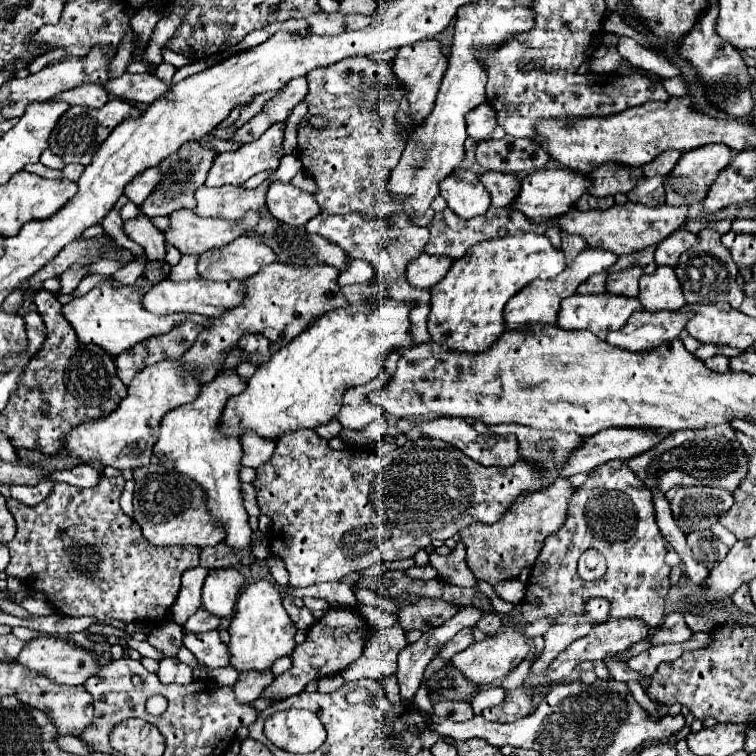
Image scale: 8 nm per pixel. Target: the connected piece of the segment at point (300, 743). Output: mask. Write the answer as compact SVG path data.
M283 710L265 722L265 736L287 752L313 752L325 742L325 728L309 710Z

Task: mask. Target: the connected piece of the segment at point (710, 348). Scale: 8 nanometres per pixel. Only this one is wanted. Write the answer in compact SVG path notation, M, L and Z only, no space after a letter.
M703 344L693 356L697 356L699 360L707 360L707 358L713 358L713 356L733 358L733 356L739 356L739 354L741 354L739 348L721 348L721 346L715 346L715 344Z

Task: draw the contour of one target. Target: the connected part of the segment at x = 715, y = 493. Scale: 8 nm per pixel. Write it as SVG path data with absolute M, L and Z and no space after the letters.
M707 486L671 488L665 498L669 500L673 518L683 534L711 528L719 522L719 516L733 506L731 492Z

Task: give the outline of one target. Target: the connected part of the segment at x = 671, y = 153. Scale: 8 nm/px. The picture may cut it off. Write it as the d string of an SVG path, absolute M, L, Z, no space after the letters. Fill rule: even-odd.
M667 150L667 152L659 154L653 162L649 162L649 164L643 166L643 176L645 176L645 178L667 176L667 174L673 170L673 166L677 164L679 158L681 158L681 152L677 152L677 150Z

